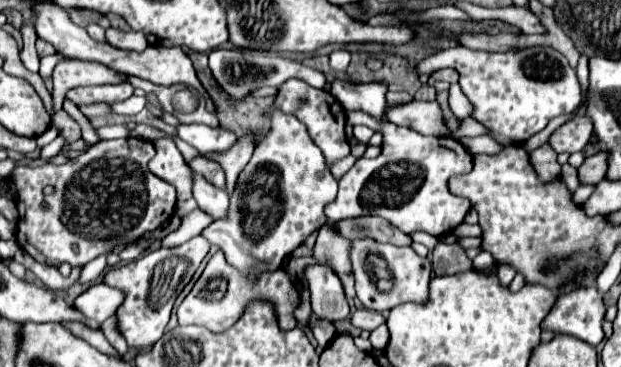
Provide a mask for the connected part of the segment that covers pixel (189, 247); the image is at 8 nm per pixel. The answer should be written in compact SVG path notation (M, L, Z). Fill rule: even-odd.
M197 235L179 247L161 247L159 251L149 251L139 261L119 267L105 275L103 281L107 285L119 287L127 295L117 311L117 319L119 319L119 329L131 347L147 349L157 339L161 339L169 323L169 315L177 299L177 291L181 293L183 287L191 281L193 273L197 271L209 249L211 243L203 235ZM159 277L163 279L163 283L159 283Z

